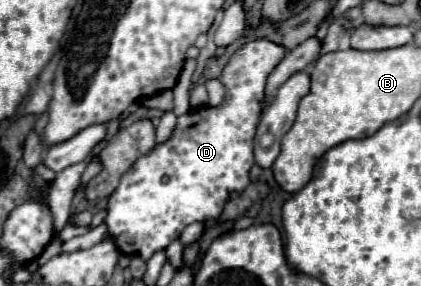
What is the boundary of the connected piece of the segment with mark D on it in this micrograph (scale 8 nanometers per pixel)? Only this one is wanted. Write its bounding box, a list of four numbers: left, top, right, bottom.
[105,39,287,259]

